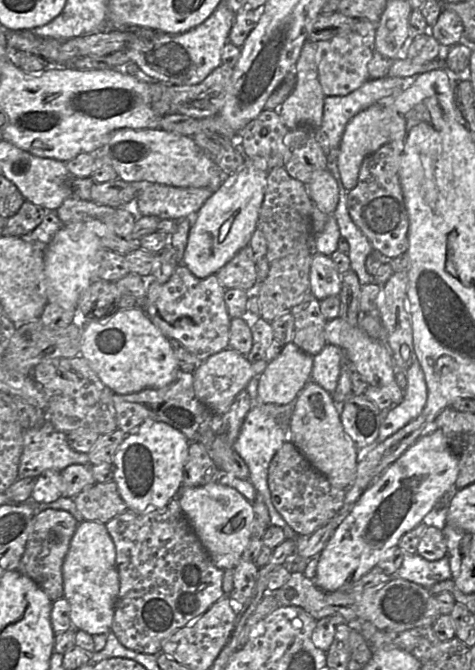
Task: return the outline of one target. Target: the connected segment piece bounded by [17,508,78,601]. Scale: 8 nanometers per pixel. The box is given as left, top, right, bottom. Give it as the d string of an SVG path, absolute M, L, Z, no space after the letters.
M52 508L40 511L33 519L32 531L27 539L17 570L31 578L52 601L62 598L64 595L62 566L77 525L78 521L69 512Z

